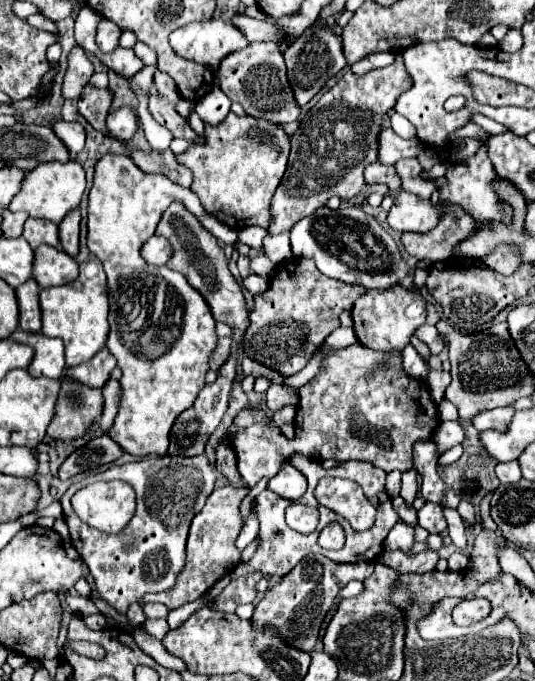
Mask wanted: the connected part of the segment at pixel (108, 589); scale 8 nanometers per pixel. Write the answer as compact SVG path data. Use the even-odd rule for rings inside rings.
M206 455L196 457L144 457L126 465L112 465L108 471L82 479L60 497L64 519L70 529L72 545L84 557L90 575L94 577L98 597L114 607L118 613L126 613L132 603L140 603L146 593L160 593L174 585L178 571L184 567L186 537L192 519L202 511L208 495L214 489L216 473ZM120 479L128 481L136 491L136 513L130 523L118 535L100 533L84 525L70 507L70 497L84 485L94 481Z

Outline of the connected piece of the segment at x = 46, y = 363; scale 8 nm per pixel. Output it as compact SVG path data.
M16 329L10 335L12 341L30 345L34 349L34 359L28 365L28 371L32 377L50 377L50 379L60 379L64 371L64 345L62 339L52 339L44 337L42 333L26 333Z

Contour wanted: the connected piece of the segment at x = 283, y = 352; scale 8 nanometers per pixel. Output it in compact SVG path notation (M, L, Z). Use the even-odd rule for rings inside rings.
M308 259L286 263L282 269L278 265L268 289L254 297L250 327L244 335L244 353L290 377L306 367L324 339L340 327L340 311L352 307L354 301L364 293L366 289L360 285L340 283L338 279L322 275Z

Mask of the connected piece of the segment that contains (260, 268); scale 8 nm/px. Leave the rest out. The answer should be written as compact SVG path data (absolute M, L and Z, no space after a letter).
M264 253L256 255L256 257L250 261L250 269L252 269L256 275L266 277L266 279L270 279L272 273L274 273L274 265L268 261L268 257L266 257Z

